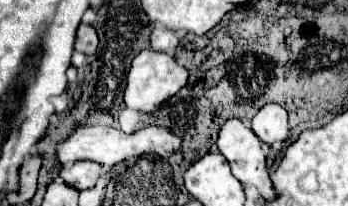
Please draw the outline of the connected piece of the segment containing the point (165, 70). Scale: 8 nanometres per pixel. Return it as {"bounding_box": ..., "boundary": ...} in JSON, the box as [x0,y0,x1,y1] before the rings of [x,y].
{"bounding_box":[124,49,188,113],"boundary":[[[144,49],[132,61],[132,67],[128,73],[128,85],[124,91],[124,103],[128,109],[154,113],[162,103],[166,103],[172,95],[176,95],[186,85],[186,81],[188,81],[188,69],[178,65],[174,61],[174,55]]]}

